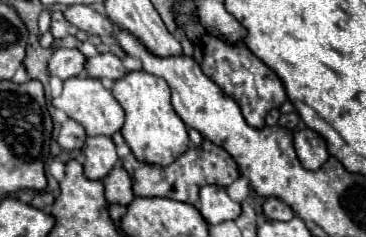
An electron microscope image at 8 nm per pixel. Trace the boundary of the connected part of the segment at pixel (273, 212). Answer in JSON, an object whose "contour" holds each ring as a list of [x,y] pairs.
{"contour":[[[275,197],[263,203],[263,213],[267,219],[277,219],[277,221],[291,221],[295,217],[293,211],[281,199],[275,199]]]}

